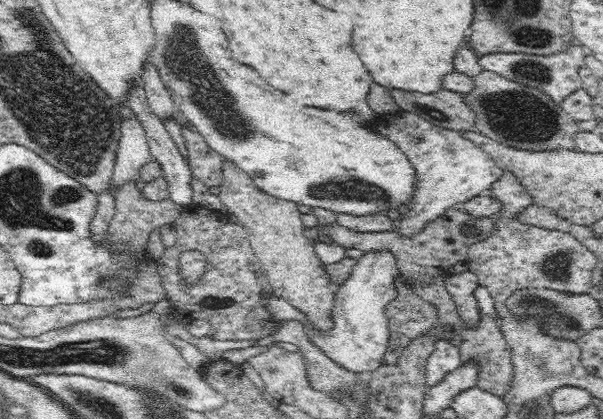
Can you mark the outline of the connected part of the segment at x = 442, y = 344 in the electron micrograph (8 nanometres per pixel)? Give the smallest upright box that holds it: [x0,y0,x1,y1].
[424,336,462,388]

